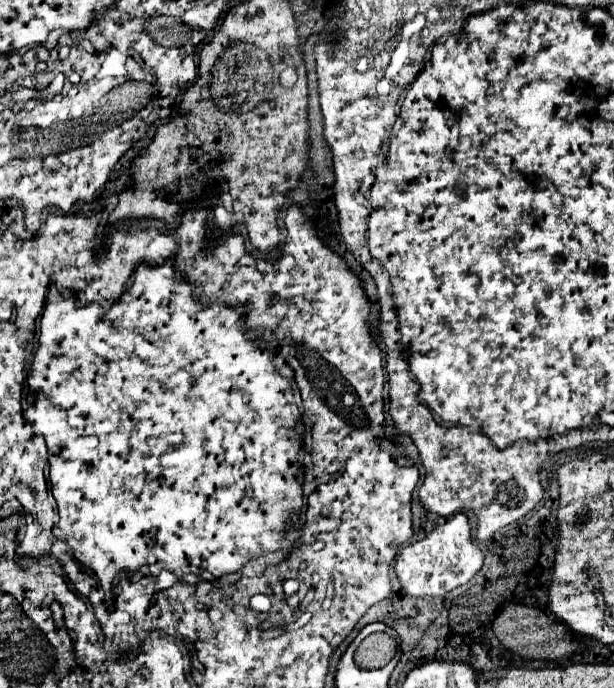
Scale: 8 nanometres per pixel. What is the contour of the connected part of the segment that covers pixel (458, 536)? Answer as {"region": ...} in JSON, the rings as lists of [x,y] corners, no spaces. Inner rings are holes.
{"region":[[[465,514],[451,516],[423,540],[401,548],[395,560],[395,572],[403,590],[411,596],[445,596],[447,592],[467,584],[483,566],[483,552],[471,538],[471,524]]]}

